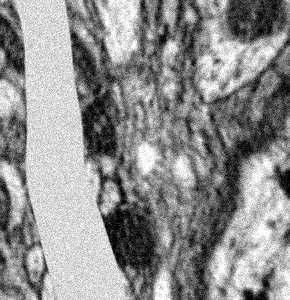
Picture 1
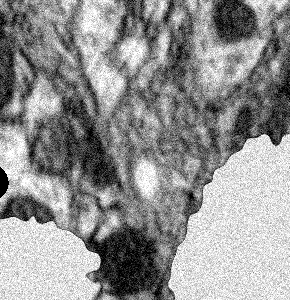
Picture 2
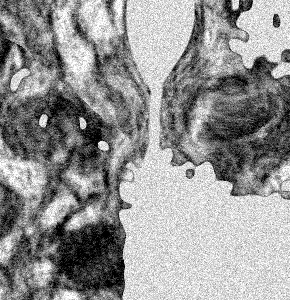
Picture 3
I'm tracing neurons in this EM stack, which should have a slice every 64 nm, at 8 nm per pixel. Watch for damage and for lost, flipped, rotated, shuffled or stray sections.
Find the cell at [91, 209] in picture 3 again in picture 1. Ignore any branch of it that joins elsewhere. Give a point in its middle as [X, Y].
[111, 196]

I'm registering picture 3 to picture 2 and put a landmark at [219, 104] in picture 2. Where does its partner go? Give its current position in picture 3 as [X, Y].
[198, 92]

